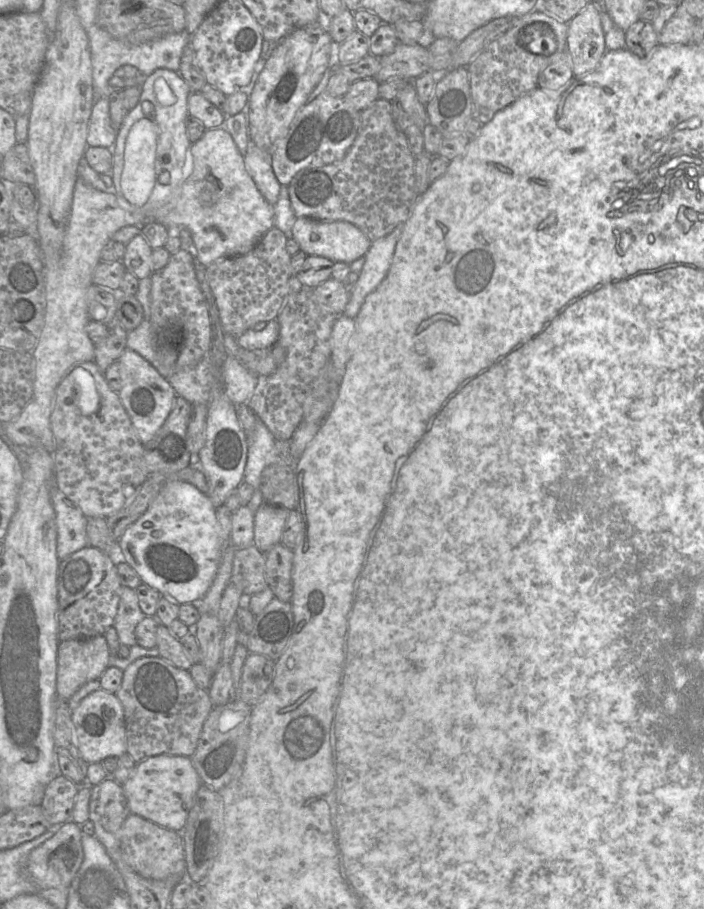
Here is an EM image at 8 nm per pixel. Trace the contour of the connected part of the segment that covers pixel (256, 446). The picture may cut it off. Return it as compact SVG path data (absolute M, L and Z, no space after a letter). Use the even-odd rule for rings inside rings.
M257 418L253 431L246 434L248 445L248 457L244 470L243 481L254 488L253 496L247 506L256 513L258 508L264 504L262 493L259 489L261 473L263 469L276 462L287 462L279 454L275 438L267 426Z

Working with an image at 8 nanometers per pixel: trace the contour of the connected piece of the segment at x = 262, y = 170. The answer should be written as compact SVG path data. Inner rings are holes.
M249 139L244 163L262 196L274 206L278 201L281 184L273 172L270 153L261 150Z

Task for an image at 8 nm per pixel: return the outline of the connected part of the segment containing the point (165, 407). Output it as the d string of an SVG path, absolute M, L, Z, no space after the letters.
M126 348L117 360L121 379L118 395L132 422L135 433L144 446L162 427L173 409L176 392L171 384L142 356Z

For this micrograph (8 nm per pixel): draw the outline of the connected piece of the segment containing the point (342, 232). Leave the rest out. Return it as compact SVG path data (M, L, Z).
M297 218L292 238L307 256L322 256L348 264L366 255L371 241L360 228L346 221Z

